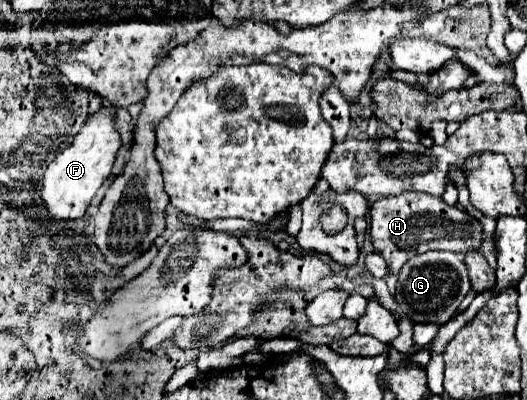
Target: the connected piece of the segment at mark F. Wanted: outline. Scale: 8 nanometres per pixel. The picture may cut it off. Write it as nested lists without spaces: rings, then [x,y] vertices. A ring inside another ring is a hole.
[[[104,104],[94,116],[88,116],[82,130],[74,136],[74,142],[60,152],[46,168],[42,180],[42,204],[48,212],[50,220],[78,220],[86,214],[94,194],[102,186],[102,182],[110,176],[114,156],[120,148],[120,134],[114,130],[116,108]]]

